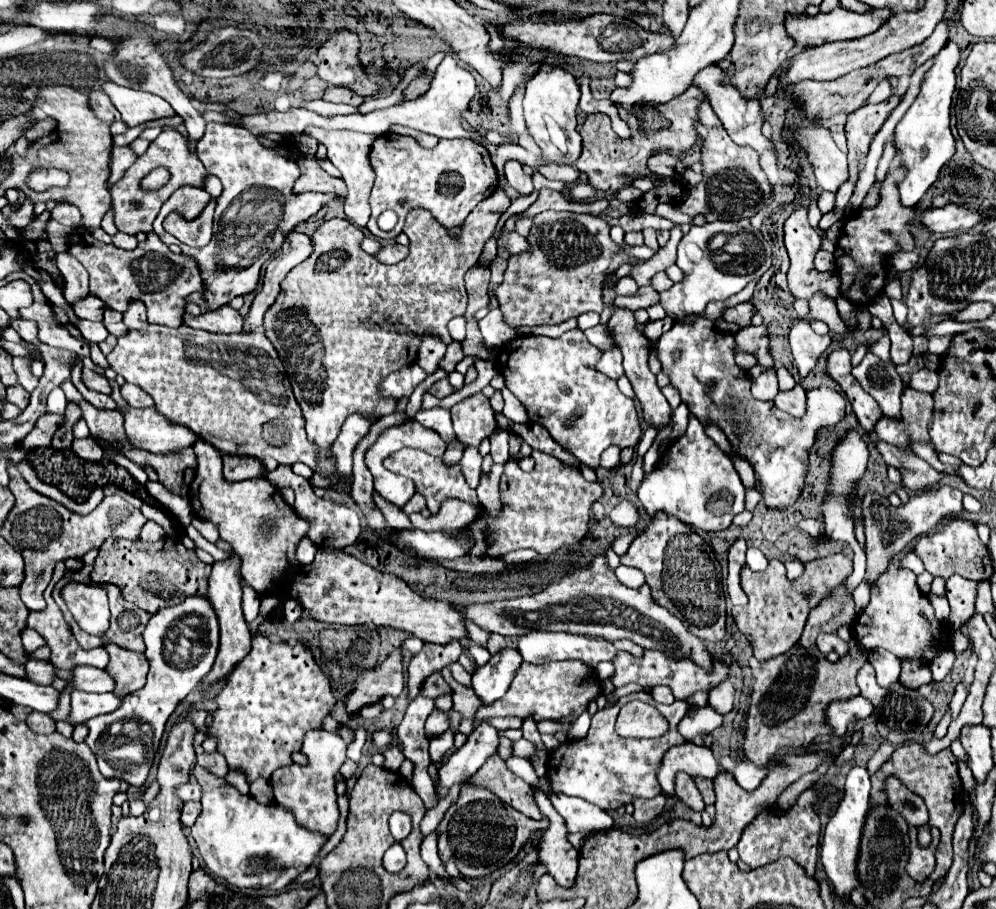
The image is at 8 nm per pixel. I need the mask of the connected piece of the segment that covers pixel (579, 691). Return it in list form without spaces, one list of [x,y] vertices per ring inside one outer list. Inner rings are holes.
[[[562,660],[544,664],[522,662],[506,696],[480,707],[476,712],[476,719],[481,721],[488,717],[534,716],[534,720],[540,722],[540,720],[572,718],[572,714],[578,716],[586,708],[586,704],[598,694],[600,694],[600,682],[596,672],[586,664],[580,664],[580,660]]]

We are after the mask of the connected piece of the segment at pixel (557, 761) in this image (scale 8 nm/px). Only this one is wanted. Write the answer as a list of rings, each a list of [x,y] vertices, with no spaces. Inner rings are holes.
[[[644,690],[640,692],[632,692],[624,698],[620,698],[616,704],[606,706],[602,710],[598,710],[592,716],[592,726],[586,738],[582,740],[566,740],[564,744],[560,744],[550,752],[548,758],[548,780],[554,792],[562,792],[566,796],[578,796],[584,798],[596,806],[600,806],[602,810],[612,810],[618,808],[622,804],[628,804],[632,798],[642,796],[642,798],[654,798],[660,794],[660,784],[656,784],[656,764],[660,762],[660,756],[664,756],[664,752],[670,746],[678,746],[684,744],[684,736],[678,732],[678,722],[688,714],[692,706],[688,702],[676,700],[672,706],[664,706],[664,704],[656,704],[652,700],[652,696]],[[630,700],[642,700],[646,704],[652,704],[654,708],[660,710],[660,714],[668,720],[670,728],[664,736],[660,738],[652,738],[652,740],[636,740],[636,738],[620,738],[614,732],[614,720],[618,716],[618,710],[630,702]]]

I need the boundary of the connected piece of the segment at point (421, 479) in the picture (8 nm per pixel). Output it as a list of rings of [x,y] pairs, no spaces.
[[[404,448],[404,450],[398,450],[394,452],[392,456],[388,456],[384,460],[384,466],[394,472],[394,474],[402,474],[406,478],[410,478],[416,486],[416,492],[422,494],[426,498],[426,506],[430,512],[438,512],[440,508],[440,502],[444,498],[458,498],[458,500],[464,500],[468,502],[470,506],[474,508],[482,508],[482,504],[478,502],[478,496],[476,496],[476,490],[472,490],[468,486],[468,482],[464,480],[464,474],[462,474],[462,468],[460,464],[452,464],[452,466],[446,466],[442,462],[442,458],[436,458],[436,456],[430,456],[422,450],[416,450],[416,448]]]

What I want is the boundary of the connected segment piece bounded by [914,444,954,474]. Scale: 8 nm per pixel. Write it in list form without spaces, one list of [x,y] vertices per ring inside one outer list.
[[[916,444],[914,452],[916,452],[922,460],[926,460],[928,464],[932,464],[932,468],[936,468],[936,470],[940,470],[940,472],[944,472],[944,474],[954,474],[952,468],[948,468],[948,466],[944,466],[944,464],[938,462],[938,456],[934,454],[934,450],[932,450],[930,446],[926,446],[926,444]]]

